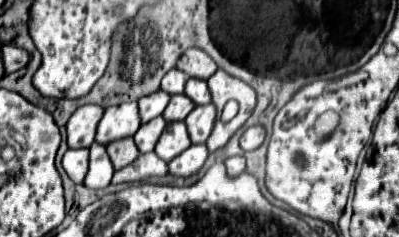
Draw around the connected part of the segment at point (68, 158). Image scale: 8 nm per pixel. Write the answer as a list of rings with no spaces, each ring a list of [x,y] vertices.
[[[79,148],[79,150],[67,150],[63,156],[63,168],[67,176],[75,184],[83,184],[85,174],[87,174],[87,160],[89,160],[89,150]]]

